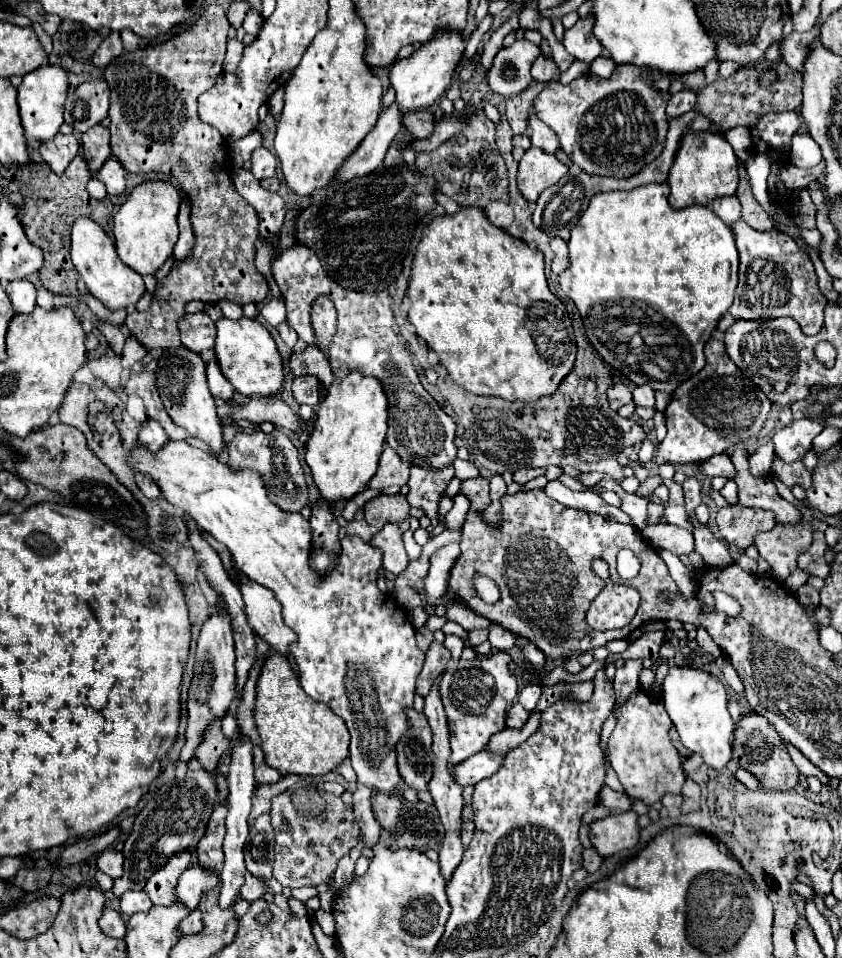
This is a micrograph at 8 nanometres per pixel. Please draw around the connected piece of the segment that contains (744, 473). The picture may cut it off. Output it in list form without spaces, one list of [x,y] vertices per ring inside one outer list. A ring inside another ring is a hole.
[[[737,442],[735,452],[731,456],[731,462],[735,466],[733,482],[737,484],[737,490],[739,490],[737,504],[739,506],[761,506],[765,510],[773,510],[779,522],[795,522],[797,518],[801,518],[799,510],[779,496],[779,492],[771,480],[755,478],[749,472],[747,458],[749,458],[749,454],[745,448],[745,442]]]

